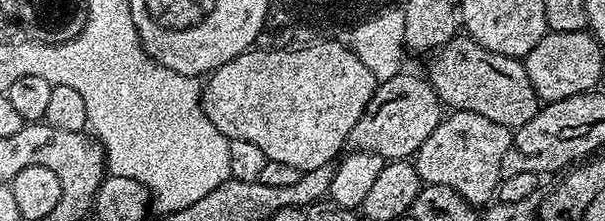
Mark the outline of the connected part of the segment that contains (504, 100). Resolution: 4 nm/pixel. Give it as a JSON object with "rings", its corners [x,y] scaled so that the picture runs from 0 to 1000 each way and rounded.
{"rings":[[[754,158],[717,240],[709,357],[726,430],[726,466],[755,507],[795,516],[841,584],[860,579],[888,516],[894,484],[891,430],[874,371],[863,267],[802,226],[777,163]]]}

